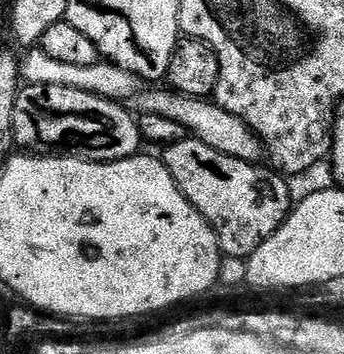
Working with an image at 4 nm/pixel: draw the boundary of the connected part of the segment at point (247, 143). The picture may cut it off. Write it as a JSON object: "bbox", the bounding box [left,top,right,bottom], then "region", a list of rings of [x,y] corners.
{"bbox":[130,89,265,165],"region":[[[163,89],[136,93],[130,98],[130,108],[139,115],[161,115],[161,119],[173,119],[173,123],[181,123],[181,127],[185,127],[187,134],[194,140],[205,143],[205,147],[213,151],[221,151],[221,155],[241,159],[250,165],[264,160],[265,154],[259,136],[244,121],[237,119],[235,115],[229,115],[229,111],[225,111],[225,107],[221,107],[214,99],[190,97]]]}

